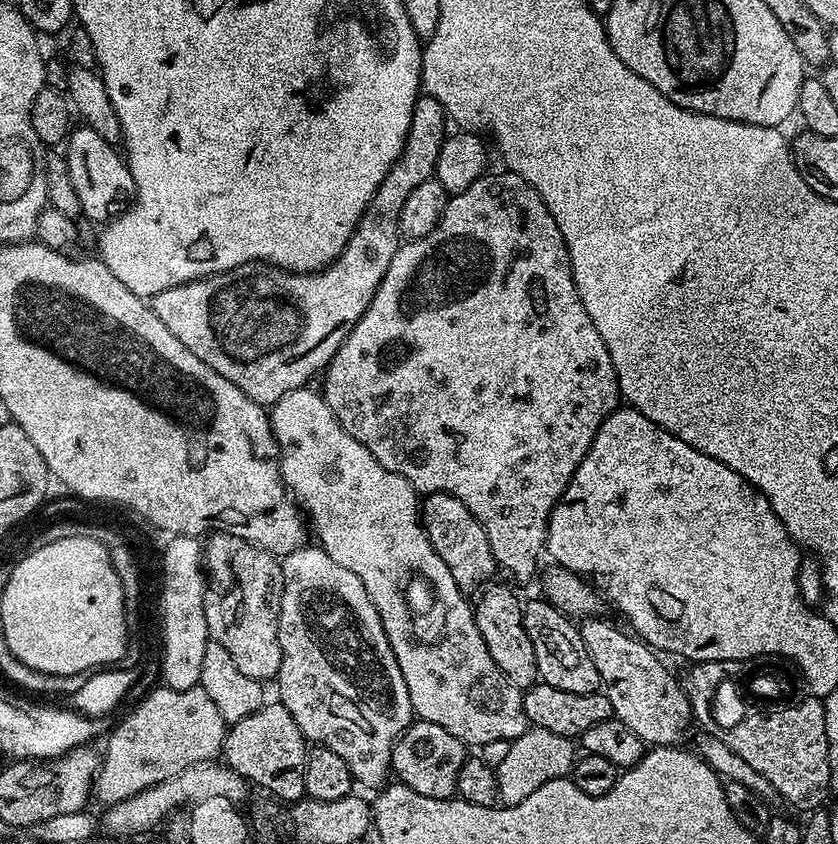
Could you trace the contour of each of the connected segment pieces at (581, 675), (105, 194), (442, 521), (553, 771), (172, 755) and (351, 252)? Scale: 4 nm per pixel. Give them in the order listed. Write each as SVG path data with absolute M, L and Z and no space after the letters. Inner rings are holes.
M525 599L522 607L522 622L526 626L526 634L530 634L530 642L534 645L534 659L538 661L540 680L570 694L601 691L598 666L594 666L594 658L590 658L588 647L580 637L579 627L546 599Z
M76 126L71 129L63 155L69 167L70 184L74 186L85 217L88 215L92 220L111 222L121 212L128 211L136 195L136 179L132 177L132 171L115 143L102 138L101 134L87 126Z
M429 492L423 497L422 507L420 508L420 518L424 525L424 533L428 536L430 546L446 562L450 574L454 574L454 582L465 594L472 594L477 591L485 582L491 581L495 572L498 572L498 565L494 554L490 550L490 542L486 538L486 530L454 498L449 492Z
M535 726L529 727L527 732L511 741L505 748L508 749L505 750L500 764L495 765L499 803L504 806L511 806L530 798L530 794L546 786L546 782L571 777L578 759L577 745L569 737L550 734L550 730L542 730Z
M200 685L191 687L190 690L156 686L143 699L144 701L117 728L115 725L111 729L104 752L102 748L102 759L99 761L92 781L92 796L100 799L101 805L122 802L158 782L166 782L166 778L174 778L174 774L190 766L213 761L223 751L228 725L220 715L218 706L214 705L209 694Z
M427 94L417 96L408 137L404 140L404 148L396 165L386 174L382 186L378 186L350 242L346 242L339 258L327 268L321 268L318 272L298 273L253 262L231 268L229 272L203 276L200 280L162 290L150 298L150 307L158 322L162 322L162 326L166 326L166 330L170 330L170 334L174 334L174 338L178 338L178 342L182 342L190 354L194 354L194 358L206 362L210 370L222 374L226 382L234 382L234 386L238 386L238 390L242 390L242 394L249 396L256 404L277 404L286 394L305 387L311 376L319 377L327 369L342 342L354 330L366 306L370 306L386 270L390 270L390 262L402 243L402 205L415 188L422 186L422 182L435 177L438 150L442 150L442 142L446 138L444 120L444 107L435 98Z

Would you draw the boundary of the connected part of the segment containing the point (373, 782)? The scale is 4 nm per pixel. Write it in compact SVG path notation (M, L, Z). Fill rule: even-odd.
M298 548L283 557L282 563L284 589L278 622L282 662L275 678L275 683L280 684L279 703L290 710L305 741L334 750L334 754L346 762L353 781L359 787L361 784L364 788L379 789L390 776L392 747L414 720L410 690L406 690L406 678L402 678L402 670L398 670L398 658L394 658L382 618L370 594L366 594L366 586L362 586L358 574L350 574L346 566L334 562L323 548Z

